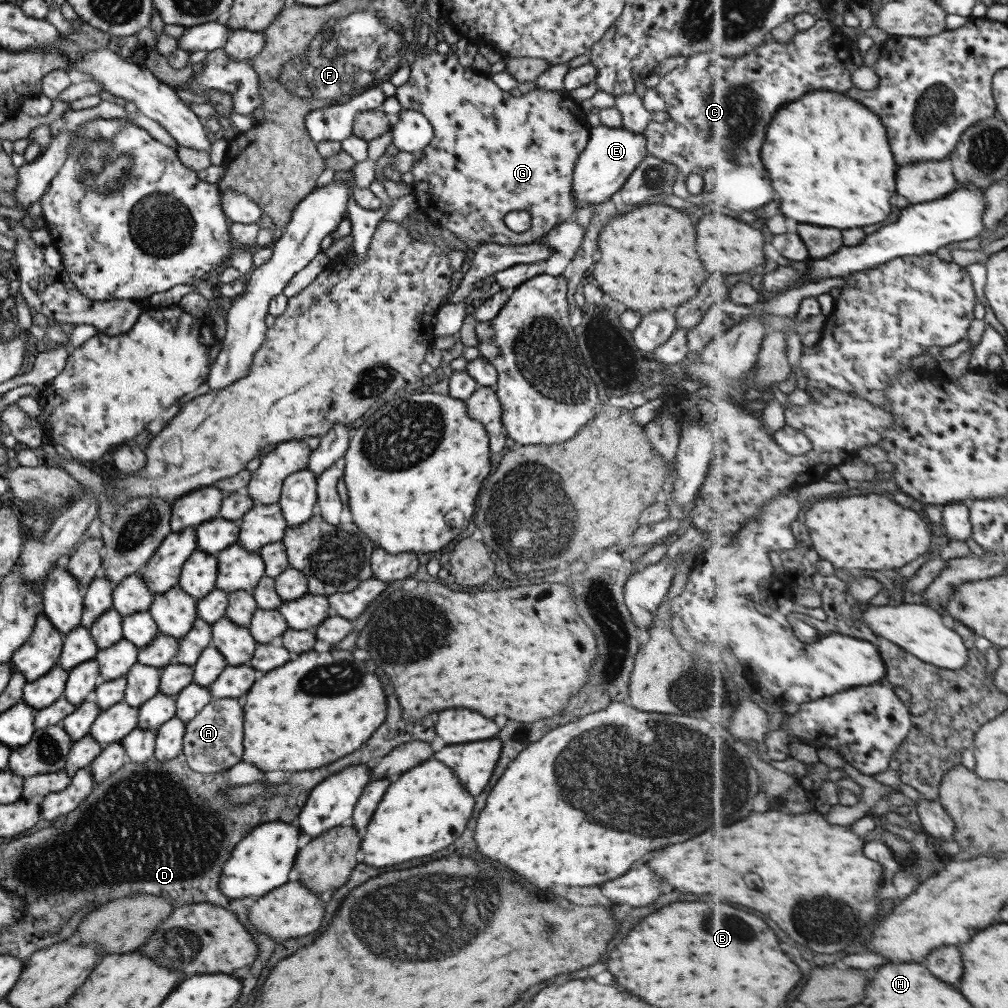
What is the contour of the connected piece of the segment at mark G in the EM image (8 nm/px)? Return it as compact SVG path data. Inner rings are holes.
M426 44L415 48L414 52L413 62L408 64L408 78L405 83L395 89L394 97L399 101L401 108L420 112L429 121L433 129L433 139L430 140L425 149L416 153L418 162L410 170L413 174L413 182L409 186L409 193L415 198L417 210L440 229L449 229L455 237L465 243L465 249L471 250L471 252L475 251L475 245L479 245L483 241L501 246L529 244L550 231L555 225L569 220L570 215L577 209L577 204L574 202L575 196L571 194L570 190L572 171L578 155L585 148L589 139L589 126L586 122L586 115L581 110L579 103L575 103L563 90L548 91L535 88L526 94L512 96L509 92L497 88L497 85L493 83L488 75L475 72L471 68L466 69L459 66L455 54L452 52L440 54L436 50L428 51ZM513 211L525 211L529 214L529 217L531 217L529 229L523 232L512 232L505 227L504 216Z

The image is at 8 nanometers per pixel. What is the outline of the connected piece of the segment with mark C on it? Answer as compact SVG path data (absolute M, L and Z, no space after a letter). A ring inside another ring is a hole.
M819 19L815 26L797 31L788 43L767 39L759 48L753 48L741 58L707 56L707 52L687 56L683 65L677 65L663 75L653 88L646 88L642 98L642 104L650 114L643 132L646 155L673 165L676 169L669 191L689 202L689 206L711 202L723 204L737 212L753 212L773 202L777 192L773 190L769 172L761 160L761 150L767 140L767 128L779 108L799 100L810 91L845 93L854 87L849 70L843 66L843 58L837 60L839 32L827 38L827 28L833 27L834 24L828 19Z

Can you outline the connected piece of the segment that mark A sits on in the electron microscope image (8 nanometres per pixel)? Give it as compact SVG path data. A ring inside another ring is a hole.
M212 698L193 718L184 722L182 754L191 770L201 774L220 773L241 760L242 740L242 700L239 698Z

